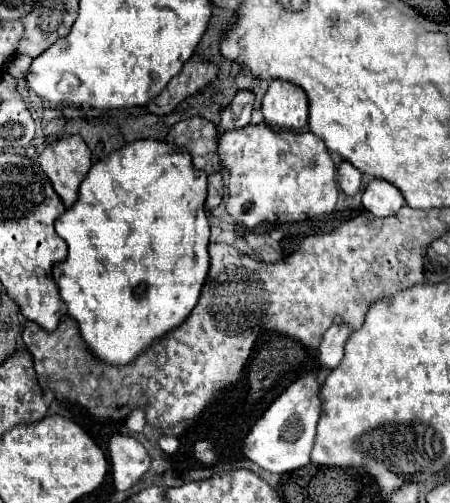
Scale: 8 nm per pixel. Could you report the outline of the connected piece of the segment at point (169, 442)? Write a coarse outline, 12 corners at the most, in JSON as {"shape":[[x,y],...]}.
{"shape":[[162,435],[159,448],[166,455],[176,453],[179,440],[173,436]]}

